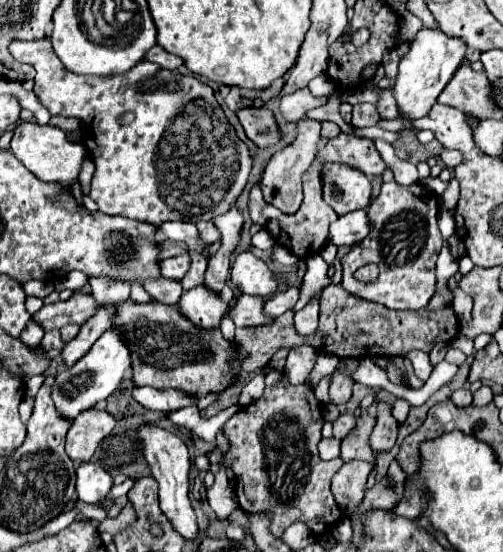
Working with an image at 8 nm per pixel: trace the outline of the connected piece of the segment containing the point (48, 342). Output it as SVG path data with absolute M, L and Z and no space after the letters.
M47 331L43 341L41 341L41 347L45 347L45 349L63 349L65 343L61 341L59 331Z

